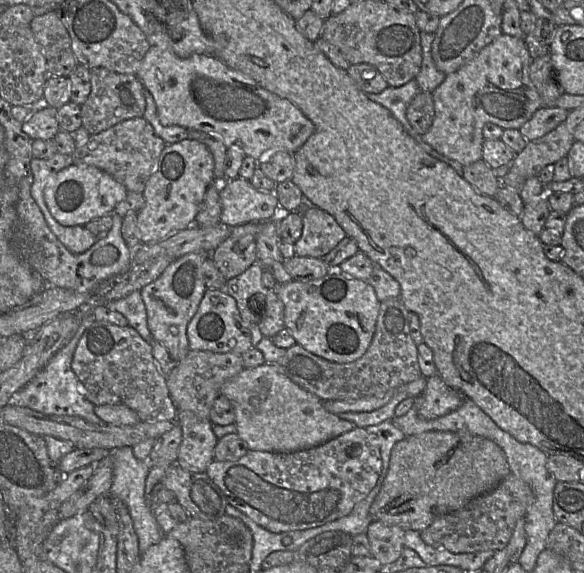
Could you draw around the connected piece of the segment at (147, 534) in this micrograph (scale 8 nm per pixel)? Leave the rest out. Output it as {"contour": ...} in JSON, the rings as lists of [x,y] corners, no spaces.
{"contour":[[[130,446],[117,448],[112,452],[113,457],[113,479],[109,496],[112,499],[123,502],[129,511],[133,528],[138,539],[140,555],[150,546],[157,544],[165,535],[158,527],[152,509],[145,496],[145,481],[150,470],[148,461],[137,459]]]}

